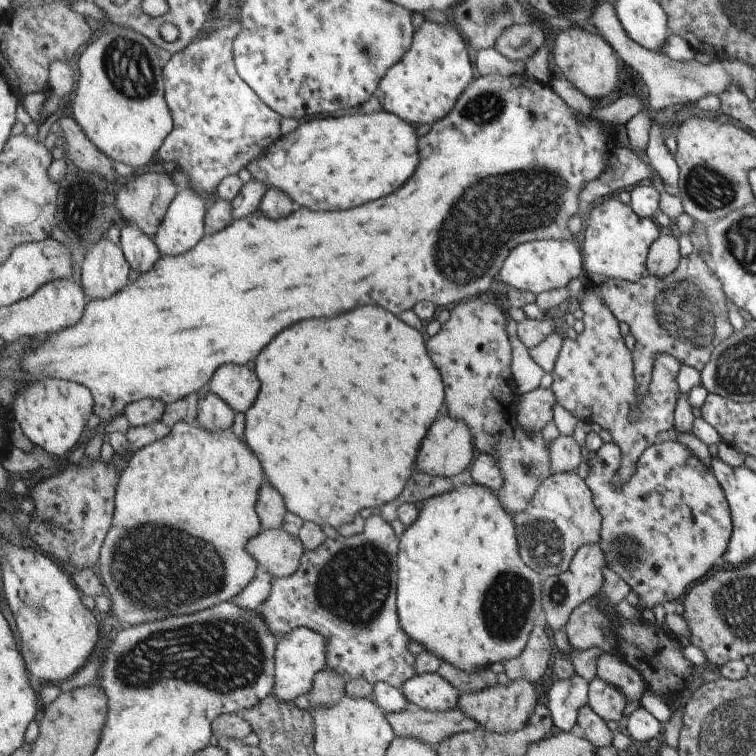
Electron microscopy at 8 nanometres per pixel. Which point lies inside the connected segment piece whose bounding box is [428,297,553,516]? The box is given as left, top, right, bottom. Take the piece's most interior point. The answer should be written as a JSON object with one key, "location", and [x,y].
{"location":[474,350]}

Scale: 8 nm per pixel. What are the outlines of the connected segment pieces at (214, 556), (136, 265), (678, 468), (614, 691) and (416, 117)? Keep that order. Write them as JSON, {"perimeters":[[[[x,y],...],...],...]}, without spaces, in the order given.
{"perimeters":[[[[198,421],[191,424],[177,422],[169,436],[136,452],[122,472],[120,484],[116,490],[116,512],[112,520],[112,530],[108,532],[97,568],[101,582],[106,588],[105,595],[111,601],[110,618],[112,621],[119,622],[126,627],[149,622],[151,617],[163,620],[171,616],[185,616],[199,612],[199,610],[213,608],[223,602],[233,601],[235,596],[241,594],[255,578],[257,568],[259,568],[259,561],[249,554],[248,544],[249,540],[264,530],[260,512],[257,512],[257,500],[259,500],[260,490],[265,480],[267,478],[264,464],[261,464],[260,456],[253,452],[248,443],[243,442],[232,429],[209,432],[201,428]]],[[[126,223],[121,230],[120,247],[124,249],[129,266],[139,272],[139,275],[153,268],[153,264],[162,257],[160,248],[154,240],[155,238],[147,236],[139,226]]],[[[612,440],[605,443],[596,454],[597,460],[590,468],[586,478],[592,489],[597,508],[603,517],[601,548],[608,556],[608,566],[631,586],[639,598],[639,612],[653,610],[657,605],[670,608],[691,582],[703,578],[713,566],[719,566],[719,558],[723,558],[728,550],[729,539],[732,538],[732,516],[724,490],[710,466],[699,462],[693,449],[685,443],[663,441],[651,445],[641,456],[633,480],[625,486],[617,488],[613,484],[613,476],[617,475],[622,462],[622,450]]],[[[597,676],[590,682],[589,702],[587,704],[591,705],[591,708],[607,722],[609,720],[619,722],[625,716],[629,700],[617,686],[613,686]]],[[[423,22],[417,29],[412,50],[385,75],[379,90],[361,110],[365,113],[390,112],[411,124],[431,124],[444,119],[475,79],[469,51],[461,32],[453,26]]]]}

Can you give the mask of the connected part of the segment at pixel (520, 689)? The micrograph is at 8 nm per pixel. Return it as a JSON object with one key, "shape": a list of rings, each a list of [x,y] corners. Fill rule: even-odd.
{"shape":[[[519,678],[515,682],[510,681],[507,685],[498,684],[487,690],[481,690],[481,692],[461,695],[459,708],[467,716],[477,720],[477,724],[485,730],[497,734],[507,734],[507,732],[523,730],[529,719],[535,714],[538,704],[539,694],[537,694],[535,684],[531,684],[527,678]]]}

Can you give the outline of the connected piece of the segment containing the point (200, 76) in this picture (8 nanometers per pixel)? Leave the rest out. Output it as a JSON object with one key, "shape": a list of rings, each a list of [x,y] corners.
{"shape":[[[223,23],[215,26],[209,34],[201,37],[201,40],[196,40],[183,52],[172,55],[164,66],[166,96],[173,113],[174,129],[173,134],[168,136],[164,146],[160,148],[157,159],[171,160],[179,164],[181,171],[189,176],[189,186],[193,190],[203,192],[211,202],[217,198],[217,188],[227,176],[237,176],[239,170],[257,162],[265,151],[283,136],[283,116],[265,104],[237,70],[234,39],[229,36],[229,30],[231,28],[223,28]]]}

